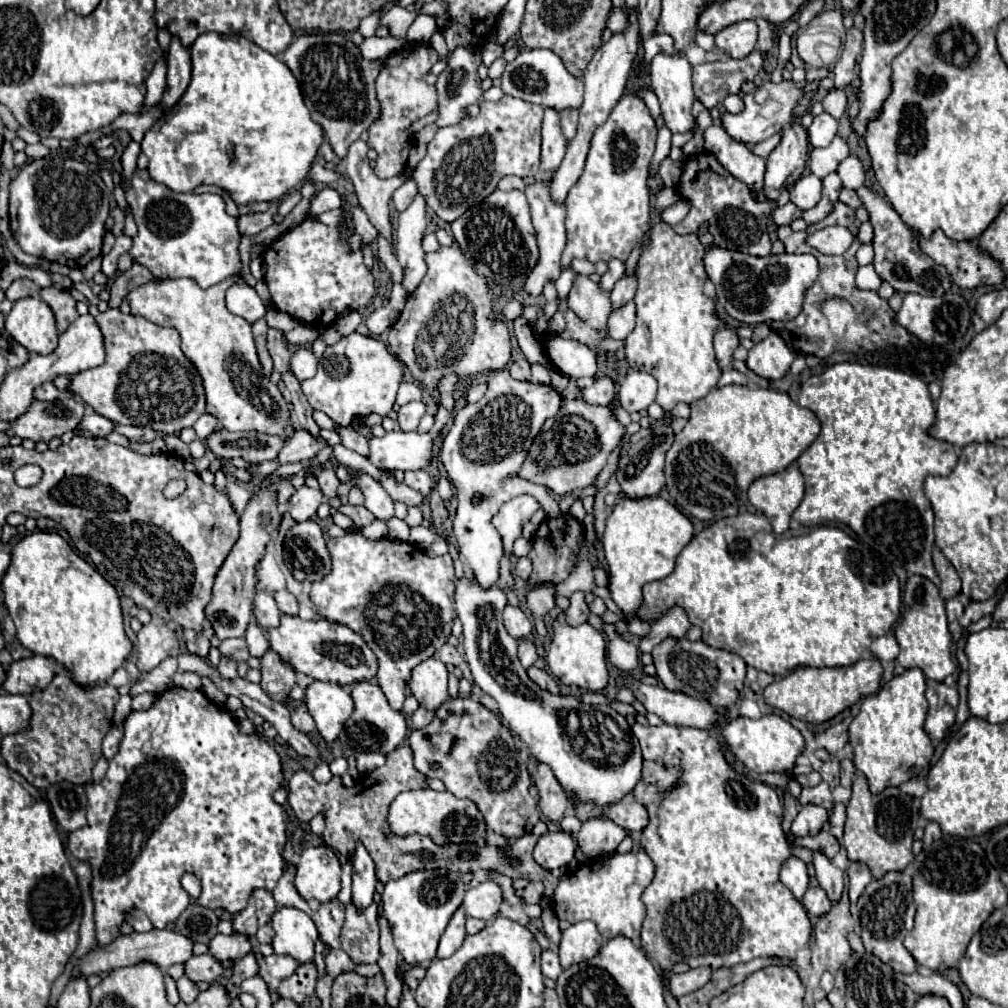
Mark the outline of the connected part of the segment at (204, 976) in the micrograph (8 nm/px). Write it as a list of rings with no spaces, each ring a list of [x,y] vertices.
[[[198,955],[198,961],[194,961],[194,957],[190,957],[186,963],[184,963],[184,975],[194,981],[194,983],[200,983],[200,981],[216,981],[222,973],[224,973],[224,967],[220,963],[216,963],[210,955]]]

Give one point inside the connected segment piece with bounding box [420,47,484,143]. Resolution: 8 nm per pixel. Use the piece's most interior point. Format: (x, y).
(458, 87)

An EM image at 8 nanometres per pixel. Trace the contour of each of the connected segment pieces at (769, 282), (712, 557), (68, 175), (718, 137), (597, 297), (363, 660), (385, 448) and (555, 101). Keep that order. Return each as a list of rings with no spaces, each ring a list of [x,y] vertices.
[[[708,223],[698,229],[698,239],[706,247],[704,255],[704,269],[708,277],[716,285],[718,303],[724,307],[728,317],[744,325],[758,325],[758,323],[772,323],[772,321],[790,321],[802,311],[804,295],[818,279],[818,261],[814,255],[768,255],[768,257],[754,257],[742,251],[730,251],[718,247],[708,231]]]
[[[738,513],[736,517],[726,517],[726,519],[720,519],[720,521],[714,521],[714,523],[706,525],[682,549],[682,553],[676,557],[674,571],[668,577],[660,579],[660,581],[646,583],[644,589],[642,589],[642,595],[644,595],[644,601],[638,607],[638,611],[636,611],[638,619],[654,623],[668,609],[682,607],[686,611],[686,615],[688,615],[690,625],[696,625],[696,627],[702,629],[702,637],[700,639],[706,645],[712,645],[714,649],[724,649],[724,651],[736,653],[736,655],[740,655],[746,661],[746,665],[750,665],[754,669],[760,669],[760,671],[768,671],[770,675],[778,675],[778,677],[786,677],[790,671],[794,671],[798,667],[806,667],[806,665],[810,665],[810,667],[848,667],[848,665],[860,661],[862,653],[870,647],[870,643],[876,637],[886,635],[890,631],[890,627],[893,627],[899,619],[902,602],[900,583],[898,583],[898,577],[892,571],[892,567],[890,565],[876,565],[874,559],[872,559],[870,549],[866,545],[854,541],[852,537],[848,537],[842,529],[825,525],[814,527],[796,525],[796,527],[790,527],[786,533],[778,535],[778,533],[772,531],[770,521],[762,513]]]
[[[48,155],[44,159],[34,159],[26,163],[10,183],[10,229],[22,251],[56,261],[68,267],[84,267],[94,257],[100,255],[104,223],[108,219],[110,193],[96,171],[90,171],[84,163],[76,159],[62,159],[58,155]]]
[[[716,125],[706,129],[704,141],[706,151],[710,151],[732,177],[746,183],[750,191],[760,193],[764,189],[766,161],[762,157],[754,155],[746,145],[734,143],[726,131]]]
[[[576,275],[574,285],[568,293],[566,305],[582,319],[590,323],[590,327],[598,327],[606,331],[606,321],[612,309],[608,293],[602,293],[598,283],[590,281],[586,275]]]
[[[282,615],[278,627],[266,629],[270,649],[288,663],[296,673],[304,673],[318,681],[330,681],[338,685],[354,685],[358,681],[372,681],[378,671],[376,655],[364,643],[364,639],[346,625],[326,619],[306,621],[298,615]]]
[[[438,408],[436,423],[430,433],[404,433],[388,431],[384,437],[368,437],[368,461],[384,471],[418,471],[432,463],[434,437],[440,433],[442,425],[449,420],[450,413]]]
[[[524,49],[518,53],[514,61],[510,61],[502,73],[502,91],[510,97],[526,99],[530,103],[538,103],[542,107],[554,107],[556,111],[566,107],[580,107],[582,105],[582,79],[574,79],[568,73],[562,59],[546,49]]]

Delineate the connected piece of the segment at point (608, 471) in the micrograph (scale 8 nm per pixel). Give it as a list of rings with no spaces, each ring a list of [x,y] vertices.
[[[616,449],[616,451],[610,455],[610,461],[608,461],[606,469],[600,473],[600,477],[598,477],[598,481],[596,481],[596,489],[602,489],[602,487],[606,485],[606,481],[608,481],[608,477],[614,473],[614,469],[616,469],[616,459],[618,459],[618,453],[620,453],[620,449]]]

